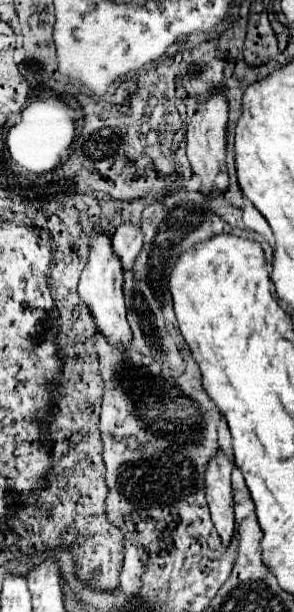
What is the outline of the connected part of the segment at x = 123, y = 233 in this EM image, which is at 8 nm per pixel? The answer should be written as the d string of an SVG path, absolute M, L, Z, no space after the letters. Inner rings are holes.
M126 221L116 227L116 231L112 235L112 245L114 245L114 251L118 251L124 271L132 267L134 257L138 257L138 253L142 249L142 241L144 241L144 233L142 233L140 225Z

